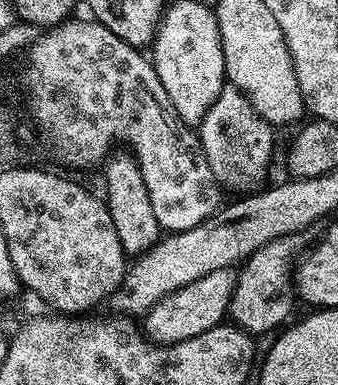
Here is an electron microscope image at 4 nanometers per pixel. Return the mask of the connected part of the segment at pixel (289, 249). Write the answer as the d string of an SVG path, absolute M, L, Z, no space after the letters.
M296 236L278 238L262 246L262 250L254 250L254 254L239 265L236 288L232 291L227 313L235 327L242 328L249 334L257 334L256 332L268 332L271 328L279 329L285 323L283 320L292 312L293 296L290 291L288 259L296 252L296 242Z

